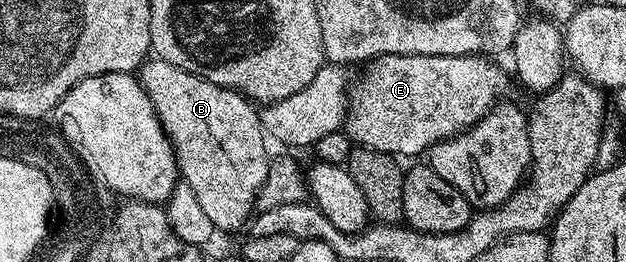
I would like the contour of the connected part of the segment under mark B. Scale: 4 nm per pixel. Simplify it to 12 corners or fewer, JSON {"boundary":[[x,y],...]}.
{"boundary":[[158,58],[137,75],[220,233],[256,211],[260,109]]}

